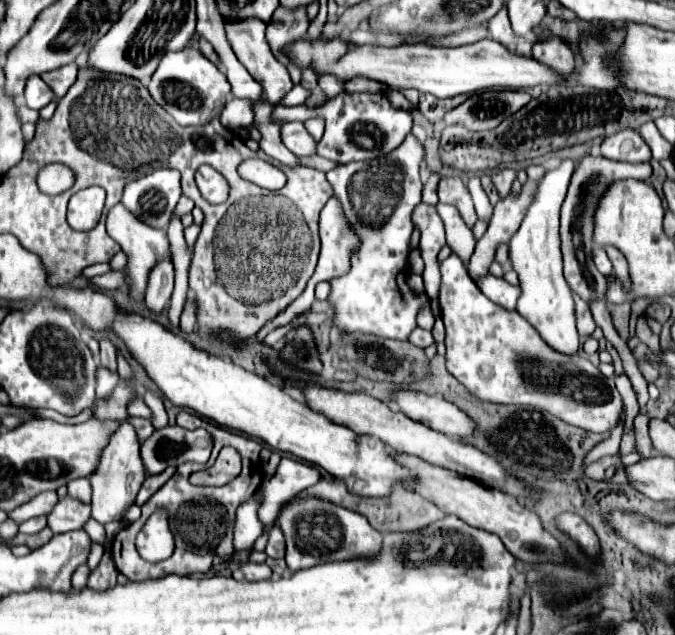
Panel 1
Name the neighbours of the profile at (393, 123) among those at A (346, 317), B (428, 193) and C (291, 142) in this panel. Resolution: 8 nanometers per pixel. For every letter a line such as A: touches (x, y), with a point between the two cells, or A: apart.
A: touches (380, 155)
B: apart
C: touches (292, 120)

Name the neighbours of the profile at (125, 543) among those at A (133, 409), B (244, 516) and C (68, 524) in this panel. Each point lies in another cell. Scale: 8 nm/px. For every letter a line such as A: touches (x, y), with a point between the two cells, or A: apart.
A: apart
B: touches (234, 520)
C: apart

